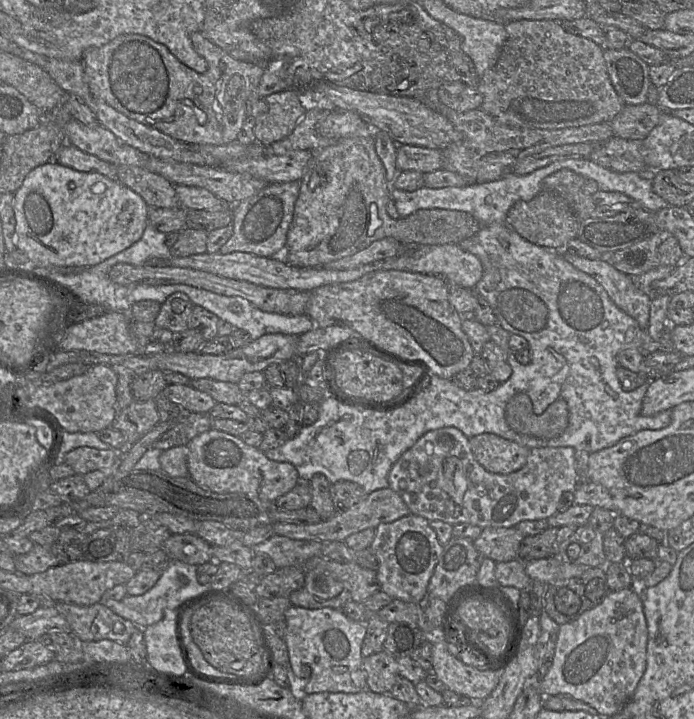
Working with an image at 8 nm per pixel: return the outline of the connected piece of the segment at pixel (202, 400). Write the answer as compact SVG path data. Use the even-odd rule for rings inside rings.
M167 384L161 394L179 405L185 413L209 414L216 404L209 394L193 388L190 384Z

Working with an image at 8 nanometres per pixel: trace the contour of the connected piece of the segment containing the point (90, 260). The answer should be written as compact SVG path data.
M52 160L31 170L25 177L20 188L14 193L14 215L16 220L15 244L17 249L28 256L37 269L87 268L103 262L136 243L142 237L149 223L149 211L150 207L145 200L137 192L120 183L118 180L112 180L98 172L78 171L60 164L56 160Z

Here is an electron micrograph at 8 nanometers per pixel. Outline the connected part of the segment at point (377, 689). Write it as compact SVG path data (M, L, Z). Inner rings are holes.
M384 650L364 658L367 689L374 693L390 694L398 674L397 660Z

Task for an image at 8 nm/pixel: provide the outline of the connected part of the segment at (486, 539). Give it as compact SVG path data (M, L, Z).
M487 527L474 541L474 546L484 558L509 562L518 558L519 548L525 536L516 527Z

